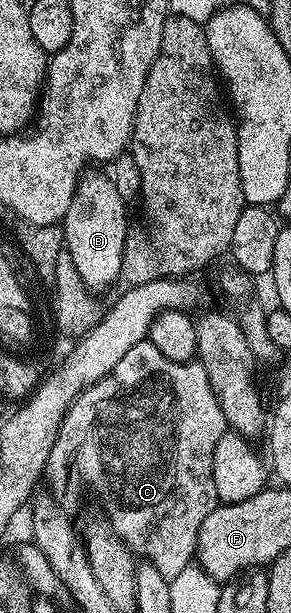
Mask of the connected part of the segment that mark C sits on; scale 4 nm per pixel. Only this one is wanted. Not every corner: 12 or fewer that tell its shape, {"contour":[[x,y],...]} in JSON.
{"contour":[[149,339],[70,404],[45,480],[172,582],[228,431]]}

